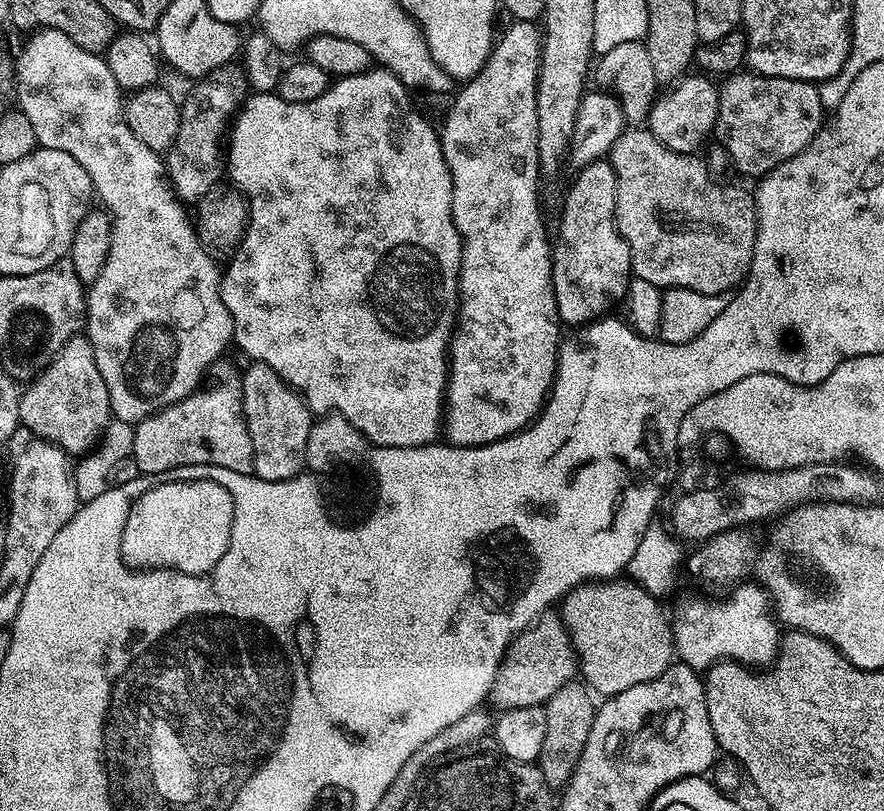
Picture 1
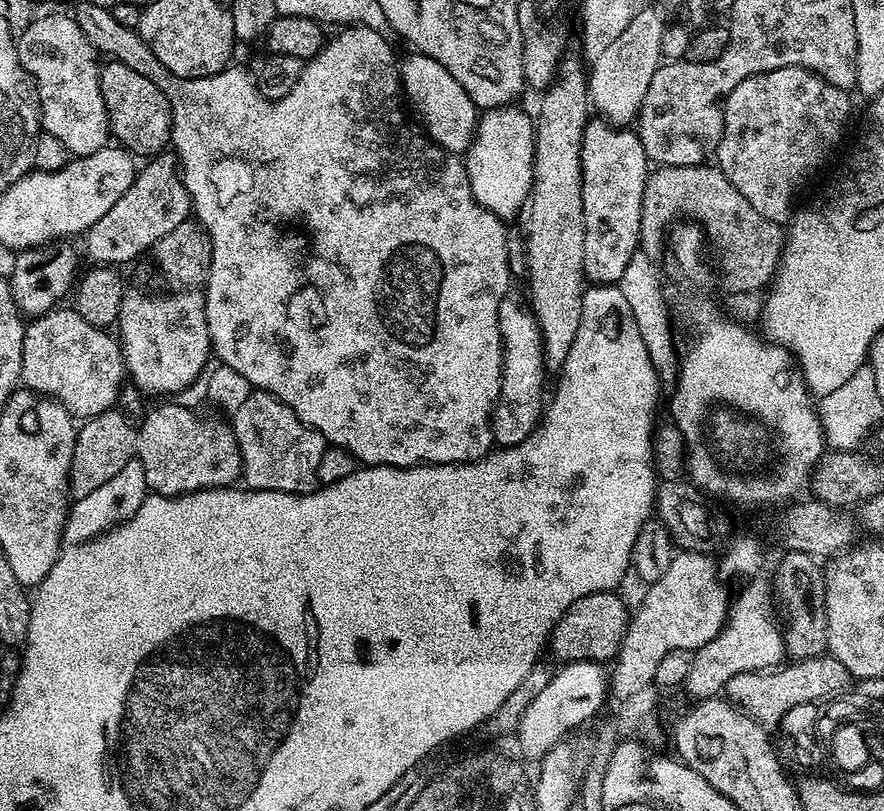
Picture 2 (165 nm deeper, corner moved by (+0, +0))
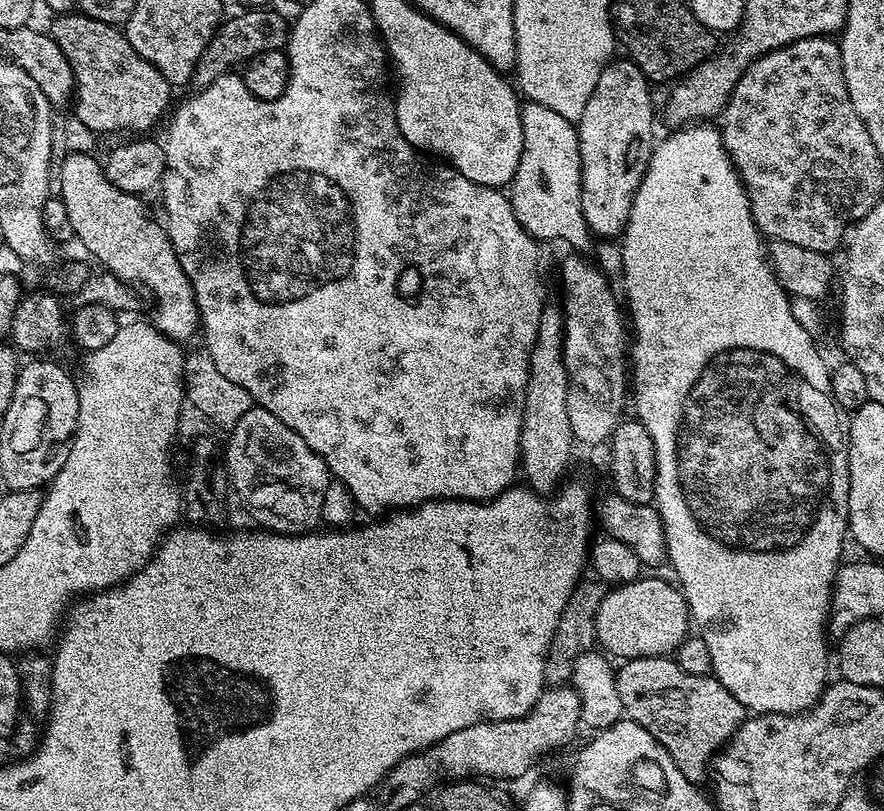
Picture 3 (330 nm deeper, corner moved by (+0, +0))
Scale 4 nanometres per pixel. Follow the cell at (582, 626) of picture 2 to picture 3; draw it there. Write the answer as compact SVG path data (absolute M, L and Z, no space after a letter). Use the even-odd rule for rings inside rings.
M647 576L605 591L596 615L596 644L609 657L620 656L621 661L637 660L647 656L671 657L690 635L690 613L683 591L675 583L667 584L666 581L659 580L656 576Z

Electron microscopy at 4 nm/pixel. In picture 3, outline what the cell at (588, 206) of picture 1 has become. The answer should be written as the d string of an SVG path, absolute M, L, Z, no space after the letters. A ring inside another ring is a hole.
M613 58L605 64L602 74L598 74L598 82L594 86L594 94L590 98L590 102L586 102L586 110L582 110L582 114L576 124L576 133L578 134L578 142L580 143L580 161L582 162L582 214L586 218L589 229L596 234L599 234L599 232L606 232L602 234L612 234L608 232L619 233L624 225L627 224L628 215L636 197L636 191L646 174L654 147L654 139L652 140L652 92L648 89L650 81L647 76L642 74L642 70L633 60L630 58L623 59Z

